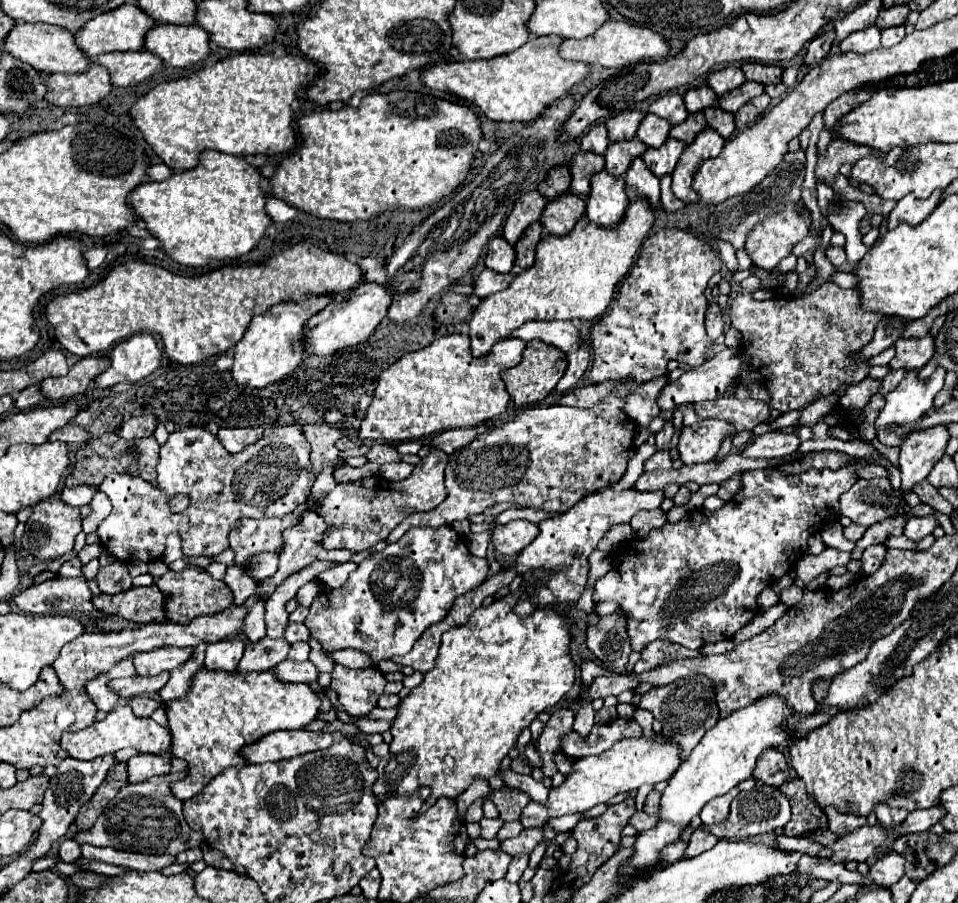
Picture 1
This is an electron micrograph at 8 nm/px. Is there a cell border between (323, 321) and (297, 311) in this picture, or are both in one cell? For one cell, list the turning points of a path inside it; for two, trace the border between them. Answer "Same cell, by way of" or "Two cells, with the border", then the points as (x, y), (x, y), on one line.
Two cells, with the border (307, 352), (305, 343), (303, 343), (304, 326), (312, 316), (321, 312), (330, 302), (337, 299), (337, 295)

